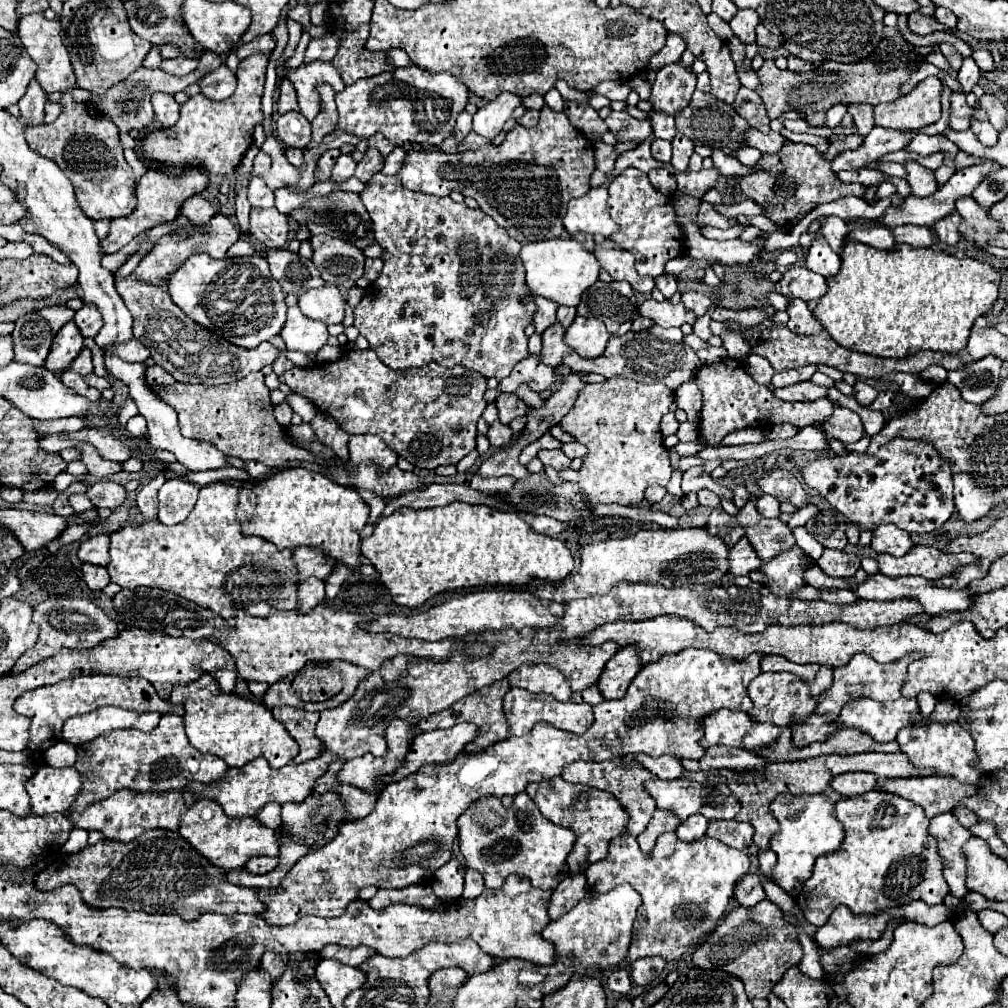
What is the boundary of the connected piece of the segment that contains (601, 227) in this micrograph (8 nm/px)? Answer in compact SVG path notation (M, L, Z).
M597 187L579 199L571 199L567 215L563 219L565 231L569 235L579 231L591 235L603 233L605 237L617 233L617 223L613 223L609 215L607 197L609 197L607 187Z

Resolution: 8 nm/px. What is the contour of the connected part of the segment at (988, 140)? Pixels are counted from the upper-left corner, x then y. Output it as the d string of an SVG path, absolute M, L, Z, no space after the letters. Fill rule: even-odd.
M973 121L973 123L971 123L971 131L975 133L975 137L977 137L977 139L981 141L981 145L985 145L985 147L993 147L993 145L997 143L999 131L997 131L989 121L985 121L985 123Z

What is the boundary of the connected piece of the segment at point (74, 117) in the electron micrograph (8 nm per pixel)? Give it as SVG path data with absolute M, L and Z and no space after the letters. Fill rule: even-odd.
M69 91L63 93L61 105L61 113L51 125L25 127L27 145L35 153L53 159L63 169L75 187L77 205L91 221L111 221L133 213L137 207L137 181L133 179L131 167L123 157L117 127L109 119L101 117L93 105L73 101Z

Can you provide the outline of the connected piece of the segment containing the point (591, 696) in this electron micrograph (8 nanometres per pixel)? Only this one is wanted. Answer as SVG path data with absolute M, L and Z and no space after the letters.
M591 685L587 687L585 691L579 691L579 693L573 693L573 703L589 703L589 705L597 705L601 701L601 693L597 689L597 685Z

